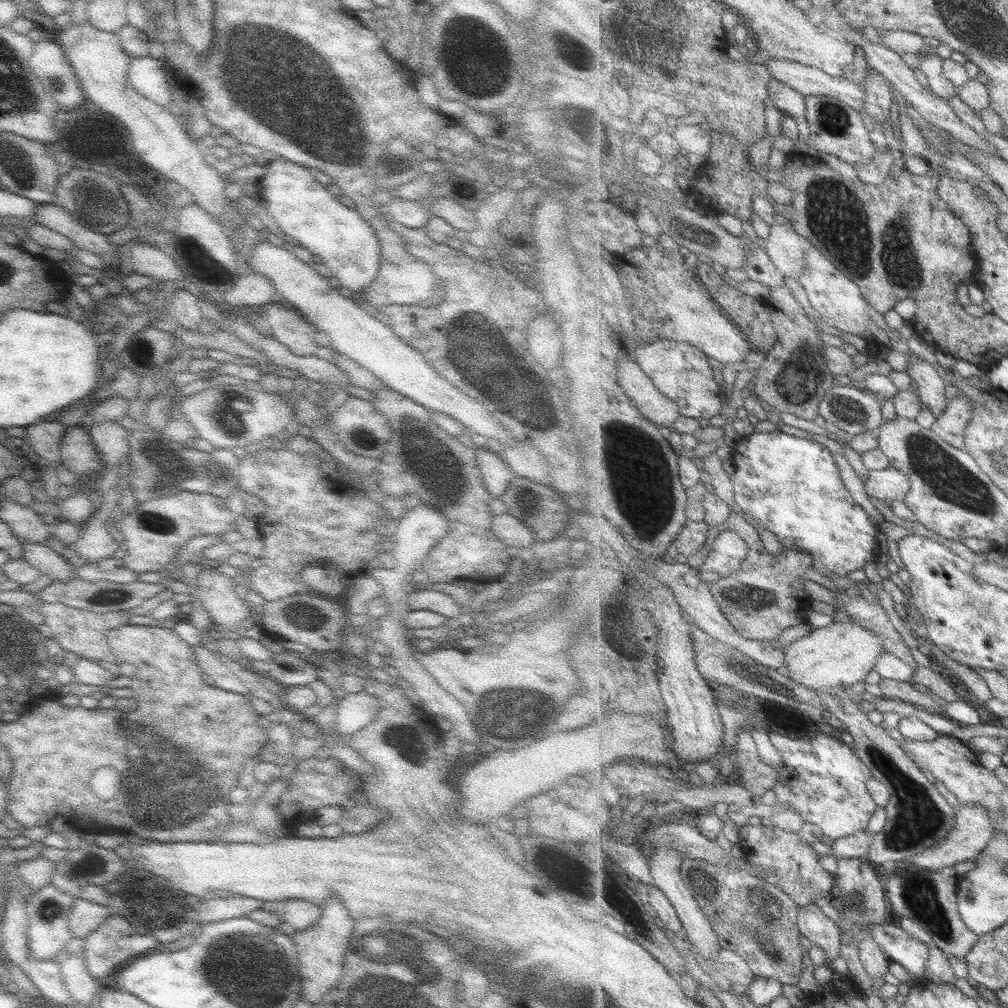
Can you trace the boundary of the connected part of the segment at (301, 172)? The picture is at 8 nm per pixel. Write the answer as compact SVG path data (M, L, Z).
M279 157L268 162L258 184L260 198L266 202L282 236L297 239L302 247L320 257L343 287L361 294L377 278L382 251L374 228L358 210L344 206L336 195L330 194L327 186L316 180L309 167Z

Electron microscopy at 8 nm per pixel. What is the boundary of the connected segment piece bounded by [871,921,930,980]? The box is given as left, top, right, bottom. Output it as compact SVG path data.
M891 921L871 927L871 934L893 963L904 966L912 978L922 979L930 962L929 943L922 942Z

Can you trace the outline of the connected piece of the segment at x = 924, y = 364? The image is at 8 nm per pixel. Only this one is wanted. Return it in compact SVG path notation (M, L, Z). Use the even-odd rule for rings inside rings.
M916 354L912 355L912 364L907 371L915 380L915 388L922 402L940 418L949 407L946 396L948 381L944 373L934 368L927 359Z

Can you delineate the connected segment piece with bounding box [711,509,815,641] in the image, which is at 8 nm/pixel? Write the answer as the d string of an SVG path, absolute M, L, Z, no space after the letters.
M740 509L734 510L731 517L718 528L721 531L736 531L750 545L750 554L742 562L742 568L711 585L716 600L732 624L744 634L744 638L774 640L778 639L782 630L786 628L811 624L809 618L813 610L813 599L806 592L804 582L807 579L808 568L815 564L812 553L796 550L785 559L783 555L770 554L756 526L752 526L744 518Z

